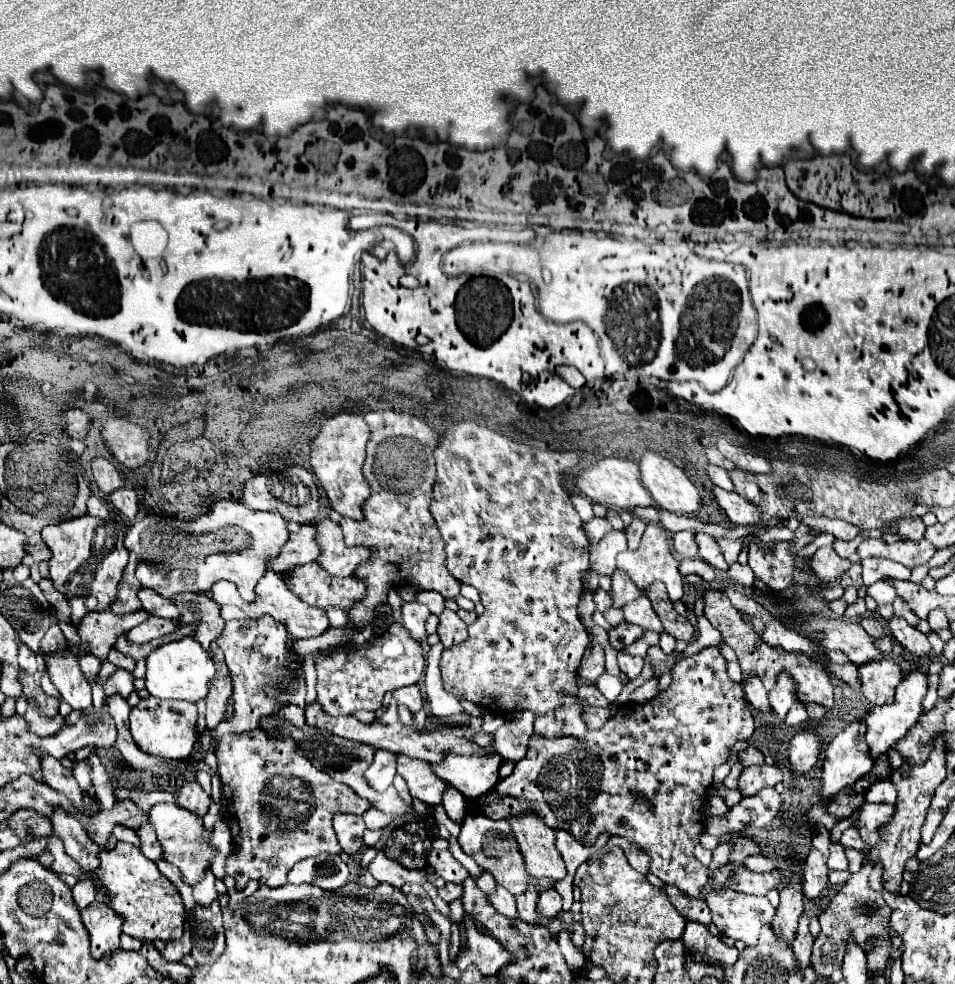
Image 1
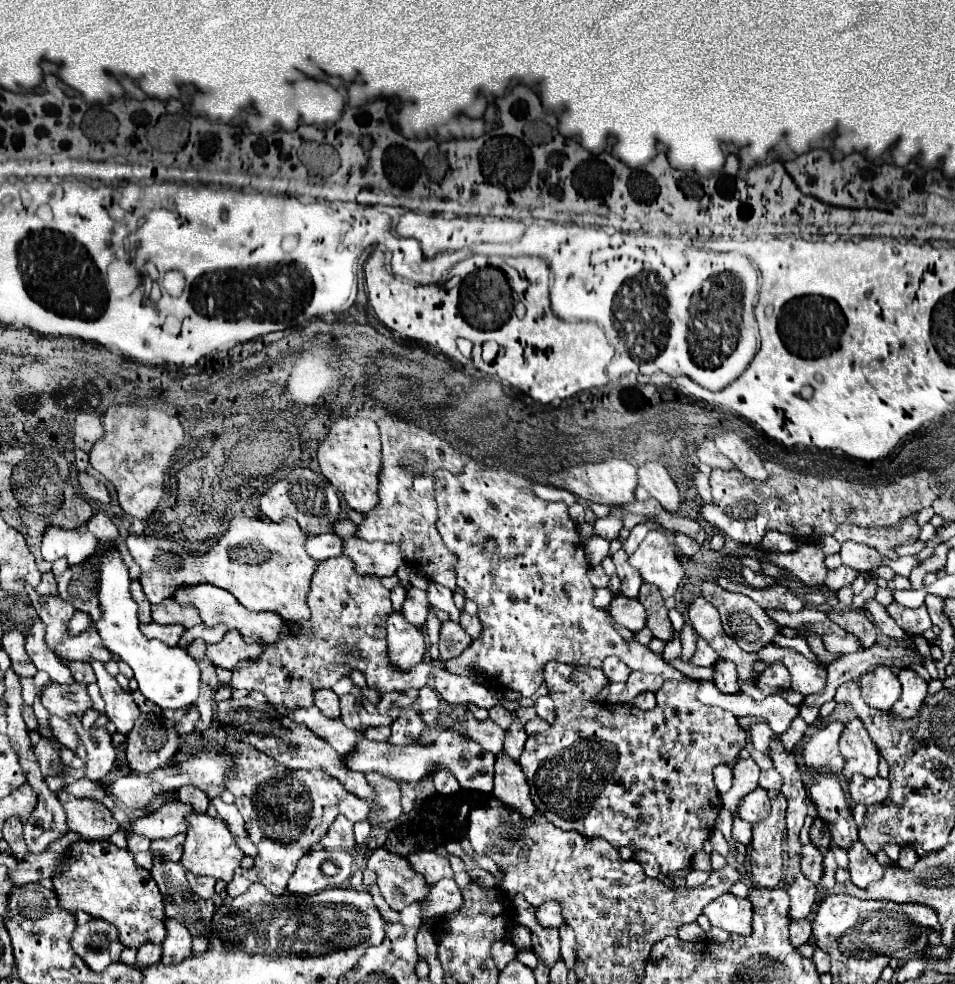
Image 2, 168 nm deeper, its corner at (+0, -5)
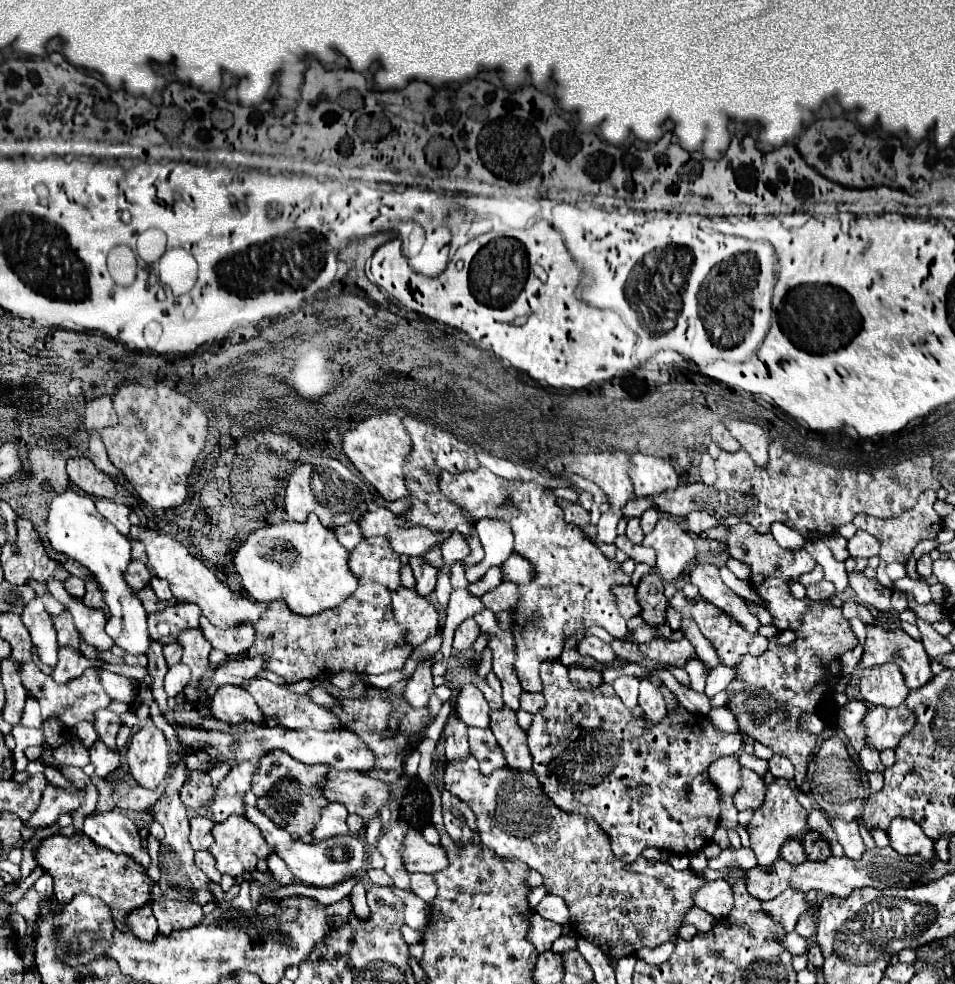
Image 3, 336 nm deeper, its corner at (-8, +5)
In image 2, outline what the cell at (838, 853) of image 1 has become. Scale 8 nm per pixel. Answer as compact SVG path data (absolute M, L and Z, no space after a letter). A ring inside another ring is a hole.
M806 844L802 848L802 872L814 884L818 884L822 880L822 876L824 876L824 856L822 856L822 852L816 844Z

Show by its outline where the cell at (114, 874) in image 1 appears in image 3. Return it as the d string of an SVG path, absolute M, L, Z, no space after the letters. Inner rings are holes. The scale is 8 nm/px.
M56 834L44 838L36 848L36 862L54 878L54 898L60 904L68 904L78 892L98 896L110 908L116 930L124 930L124 918L130 910L140 908L150 900L152 880L146 876L144 868L138 868L132 858L124 858L124 854L112 854L108 848L96 846L84 834L70 838Z

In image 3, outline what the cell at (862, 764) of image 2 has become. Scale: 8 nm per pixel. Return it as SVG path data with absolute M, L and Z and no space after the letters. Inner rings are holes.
M900 704L898 708L876 706L864 718L864 728L868 728L866 744L878 750L896 748L900 738L908 734L914 724L916 716L908 710L906 704Z

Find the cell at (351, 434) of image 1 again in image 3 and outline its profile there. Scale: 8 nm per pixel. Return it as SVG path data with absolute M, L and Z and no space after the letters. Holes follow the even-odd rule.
M378 414L372 416L360 424L354 424L344 434L344 452L350 458L352 466L368 480L372 486L376 486L378 494L384 500L400 500L408 496L408 488L404 484L404 472L402 466L406 462L406 456L412 452L412 440L402 424L402 420L396 414Z

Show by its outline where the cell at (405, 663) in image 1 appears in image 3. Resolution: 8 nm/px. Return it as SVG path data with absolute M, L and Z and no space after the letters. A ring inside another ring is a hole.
M404 588L392 592L392 610L396 622L400 622L406 640L412 646L420 646L432 634L436 634L436 626L440 624L440 616L436 606L428 596L418 594L416 588Z

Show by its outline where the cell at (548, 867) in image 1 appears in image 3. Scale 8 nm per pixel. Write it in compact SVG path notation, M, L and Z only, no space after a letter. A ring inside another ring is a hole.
M504 706L502 710L490 712L490 730L502 746L512 770L532 770L532 756L526 746L526 732L518 728L514 710Z

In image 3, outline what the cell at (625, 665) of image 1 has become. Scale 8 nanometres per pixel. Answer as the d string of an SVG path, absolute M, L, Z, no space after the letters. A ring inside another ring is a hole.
M588 636L588 638L580 640L580 644L576 646L576 650L578 650L580 656L590 656L590 658L594 658L600 664L612 664L614 658L616 658L616 654L610 648L610 644L602 642L596 636Z

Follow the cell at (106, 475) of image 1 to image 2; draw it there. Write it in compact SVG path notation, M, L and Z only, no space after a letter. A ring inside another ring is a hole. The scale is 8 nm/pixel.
M80 472L80 474L78 474L78 480L80 480L80 486L82 486L82 492L84 492L88 498L98 500L98 502L102 502L102 504L108 504L108 502L110 502L110 492L108 492L108 488L106 488L100 480L96 480L94 476L90 476L90 474L86 474L86 472Z

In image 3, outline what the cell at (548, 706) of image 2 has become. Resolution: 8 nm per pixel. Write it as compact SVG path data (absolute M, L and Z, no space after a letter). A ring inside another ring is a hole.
M522 692L520 694L520 708L534 714L536 710L540 710L540 706L544 706L544 698L538 692Z

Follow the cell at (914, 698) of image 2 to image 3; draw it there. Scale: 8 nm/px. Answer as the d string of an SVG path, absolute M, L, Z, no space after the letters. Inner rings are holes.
M866 624L864 652L862 652L862 658L858 662L858 668L872 668L874 664L886 664L886 662L894 662L902 670L904 680L906 680L910 690L916 690L916 688L924 686L934 676L932 670L930 670L930 658L928 658L920 640L910 638L902 628L886 630L878 624Z

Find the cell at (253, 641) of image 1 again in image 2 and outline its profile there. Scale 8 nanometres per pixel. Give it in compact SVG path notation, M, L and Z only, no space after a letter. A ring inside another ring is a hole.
M230 630L220 642L208 646L208 658L224 670L234 670L236 664L246 660L256 660L260 658L260 654L262 646L246 644L238 630Z

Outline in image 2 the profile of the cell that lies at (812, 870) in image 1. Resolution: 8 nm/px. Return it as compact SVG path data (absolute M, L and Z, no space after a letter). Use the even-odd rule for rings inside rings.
M798 876L788 894L790 894L790 918L794 920L808 918L812 906L818 900L818 886L814 886L806 876Z

